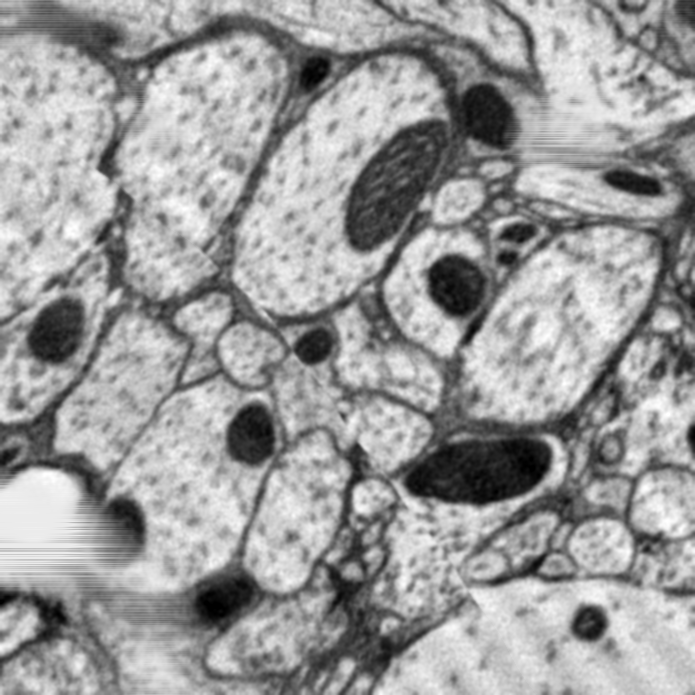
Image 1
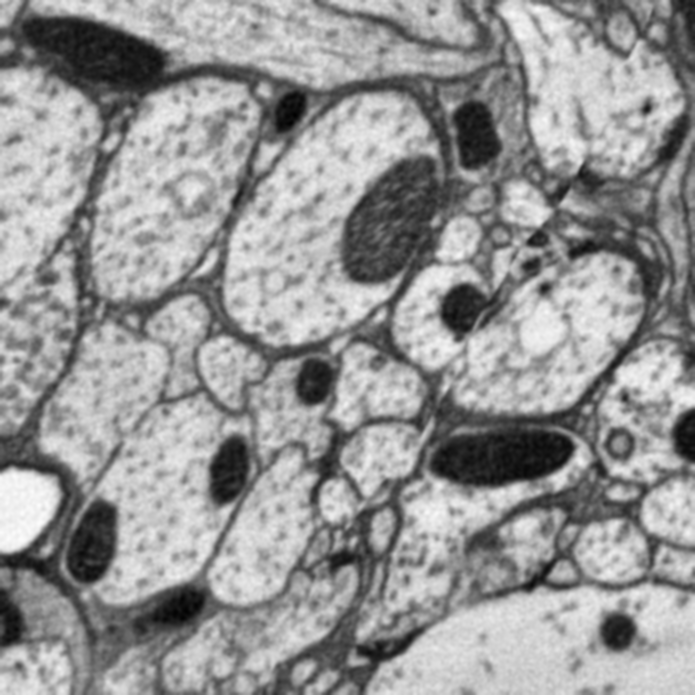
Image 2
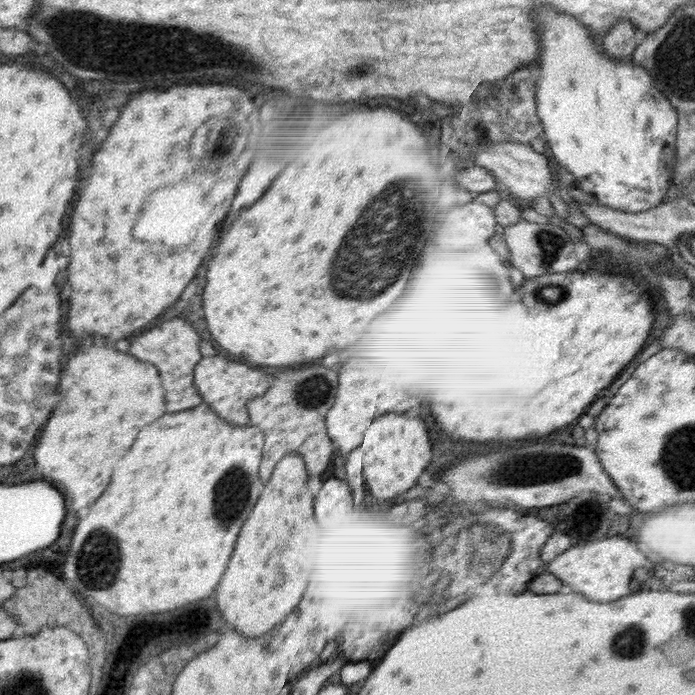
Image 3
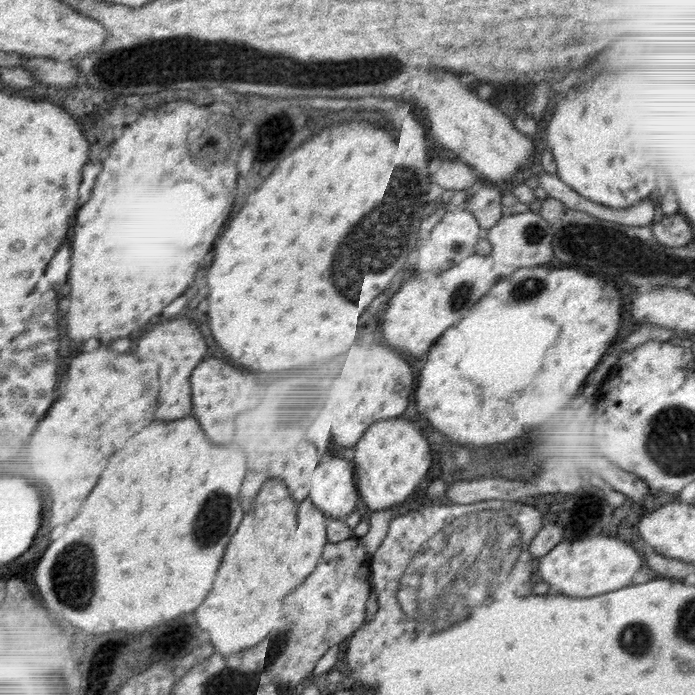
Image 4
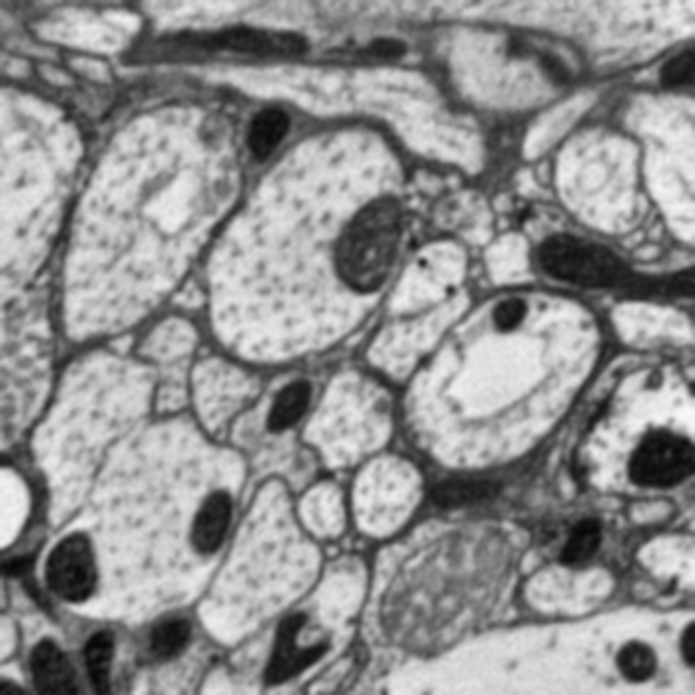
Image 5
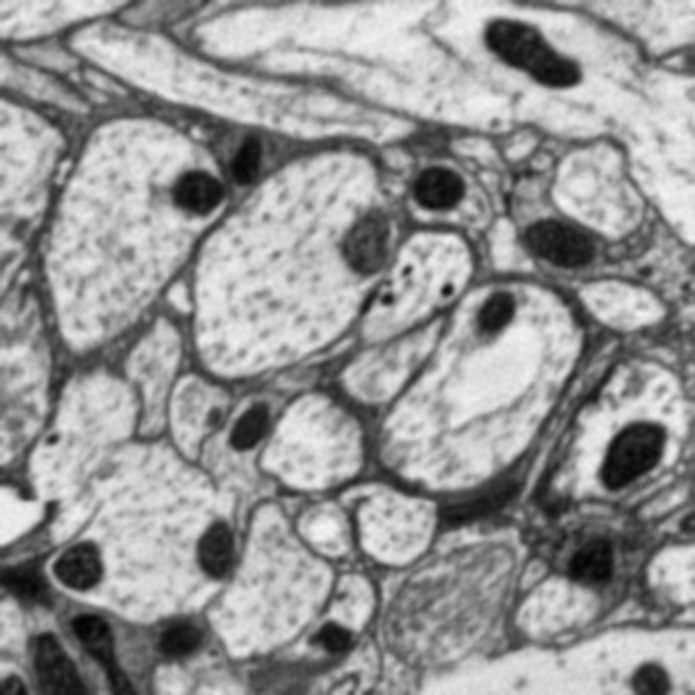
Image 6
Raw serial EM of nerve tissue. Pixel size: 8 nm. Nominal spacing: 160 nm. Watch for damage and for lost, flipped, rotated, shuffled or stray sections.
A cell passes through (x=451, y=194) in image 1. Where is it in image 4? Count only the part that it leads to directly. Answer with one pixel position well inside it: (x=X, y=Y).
(x=452, y=240)

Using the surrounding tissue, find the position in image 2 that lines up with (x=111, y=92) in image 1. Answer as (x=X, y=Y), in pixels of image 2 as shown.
(x=106, y=115)

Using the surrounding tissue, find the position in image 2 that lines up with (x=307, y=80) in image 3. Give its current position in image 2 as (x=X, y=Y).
(x=291, y=78)

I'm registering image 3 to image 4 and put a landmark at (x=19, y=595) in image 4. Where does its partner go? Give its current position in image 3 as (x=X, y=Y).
(x=38, y=586)

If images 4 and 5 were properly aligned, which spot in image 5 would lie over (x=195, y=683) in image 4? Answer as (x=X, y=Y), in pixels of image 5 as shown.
(x=200, y=667)

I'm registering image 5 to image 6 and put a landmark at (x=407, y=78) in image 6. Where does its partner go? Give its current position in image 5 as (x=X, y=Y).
(x=431, y=84)

